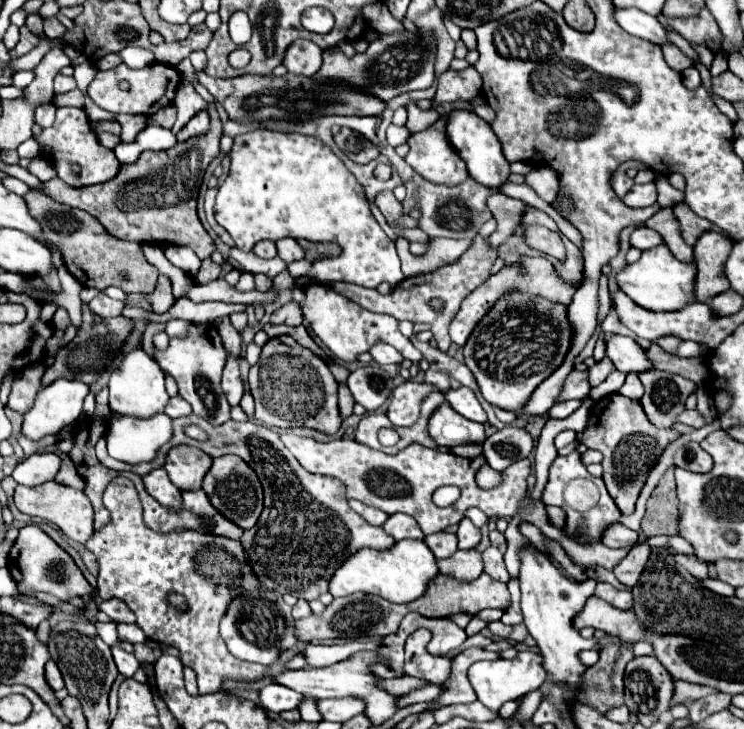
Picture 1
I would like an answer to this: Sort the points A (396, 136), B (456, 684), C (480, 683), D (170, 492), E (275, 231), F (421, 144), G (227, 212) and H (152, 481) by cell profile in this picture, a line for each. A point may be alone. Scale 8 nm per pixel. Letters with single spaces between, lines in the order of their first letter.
A
B
C
D H
E G
F

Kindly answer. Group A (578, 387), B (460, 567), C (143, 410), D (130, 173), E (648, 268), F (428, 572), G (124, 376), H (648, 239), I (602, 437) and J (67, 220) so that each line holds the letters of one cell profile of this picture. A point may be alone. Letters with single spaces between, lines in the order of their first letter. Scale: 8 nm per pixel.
A
B
C G
D
E
F
H
I
J

